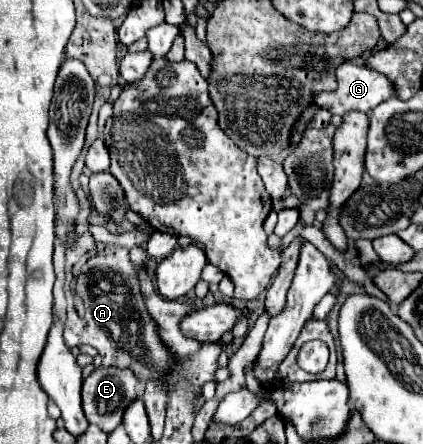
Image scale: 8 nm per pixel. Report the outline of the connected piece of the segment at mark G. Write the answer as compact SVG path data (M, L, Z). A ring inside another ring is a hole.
M344 62L344 64L340 64L340 68L336 72L336 78L338 78L338 88L334 92L320 92L320 96L316 96L316 104L318 104L318 108L326 108L326 110L330 110L332 114L338 114L338 116L344 116L352 110L368 114L380 102L398 96L396 86L384 74L380 74L376 70L370 70L368 66L356 66L352 62Z

